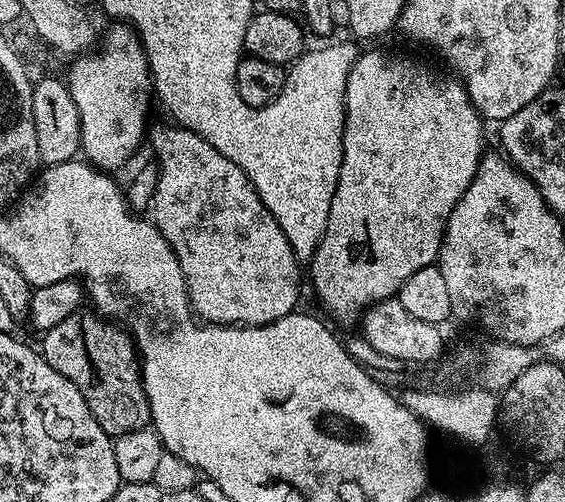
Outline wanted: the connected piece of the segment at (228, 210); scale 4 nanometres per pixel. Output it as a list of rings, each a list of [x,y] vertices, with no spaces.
[[[177,124],[169,125],[155,130],[153,127],[148,134],[148,146],[150,142],[158,157],[152,221],[180,260],[190,309],[203,323],[215,326],[263,326],[295,313],[299,260],[292,252],[292,244],[288,244],[288,236],[280,232],[280,224],[276,224],[248,176],[196,132],[183,130]]]

